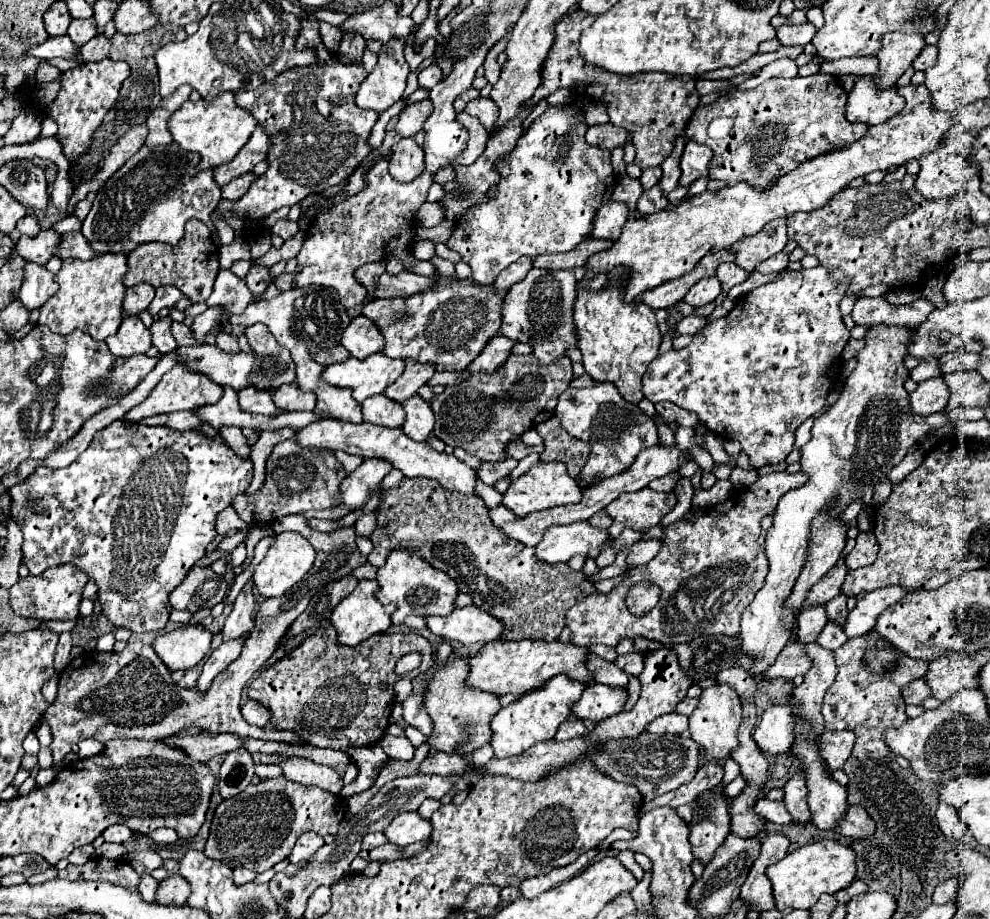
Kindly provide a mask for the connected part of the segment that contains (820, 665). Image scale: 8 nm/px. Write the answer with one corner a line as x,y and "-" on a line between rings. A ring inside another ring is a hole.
809,643
805,645
805,649
809,657
813,657
813,667
805,675
805,681
799,687
795,687
793,697
799,703
801,719
809,723
805,729
805,739
815,741
825,731
821,705
823,705
825,691
835,681
837,665
835,665
833,653
829,653
827,649
821,649
817,643

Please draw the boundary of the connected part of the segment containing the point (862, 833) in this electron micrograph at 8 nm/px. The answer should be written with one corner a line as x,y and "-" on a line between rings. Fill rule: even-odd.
851,805
837,825
837,833
849,839
869,839
875,835
875,821
861,805

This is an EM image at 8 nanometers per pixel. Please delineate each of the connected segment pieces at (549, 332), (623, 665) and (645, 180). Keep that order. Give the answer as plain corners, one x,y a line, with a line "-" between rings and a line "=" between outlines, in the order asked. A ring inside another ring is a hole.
531,269
525,279
515,283
509,291
509,301
505,301
505,317
501,323
501,333
509,339
517,339
533,345
533,355
541,363
555,361
565,355
565,349
577,343
577,333
573,325
573,303
575,303
577,277
571,269
547,271
=
639,653
621,655
621,657
617,657
615,663
619,665
619,669
623,669
625,673
629,673
633,677
639,677
639,673
643,671
643,655
639,655
=
649,167
649,169
643,171
639,181
641,181
643,189
651,189
653,185
659,183
659,179
661,179
661,167

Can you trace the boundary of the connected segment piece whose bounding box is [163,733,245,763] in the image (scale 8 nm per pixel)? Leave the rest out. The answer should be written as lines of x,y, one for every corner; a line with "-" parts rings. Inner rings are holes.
221,733
221,735
173,735
163,739
165,745
181,749
185,755
189,755
195,761
207,763
215,755
223,755
229,751
235,751
239,747
245,747
243,739
239,735

